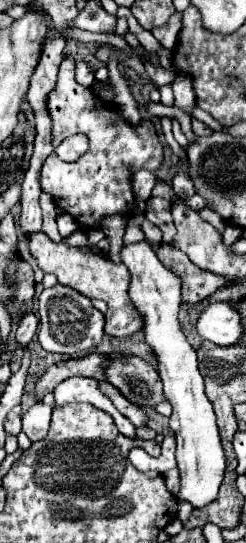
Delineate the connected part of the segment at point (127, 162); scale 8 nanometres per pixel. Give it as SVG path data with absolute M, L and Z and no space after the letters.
M65 58L59 68L59 80L47 100L49 116L53 120L53 146L61 144L67 136L85 134L89 138L87 152L75 162L63 162L51 154L41 170L41 188L49 192L63 212L69 212L83 228L97 228L109 214L131 214L135 196L131 178L137 170L145 168L155 172L163 162L163 146L151 122L129 126L117 108L105 106L95 98L91 88L75 82L75 62Z

